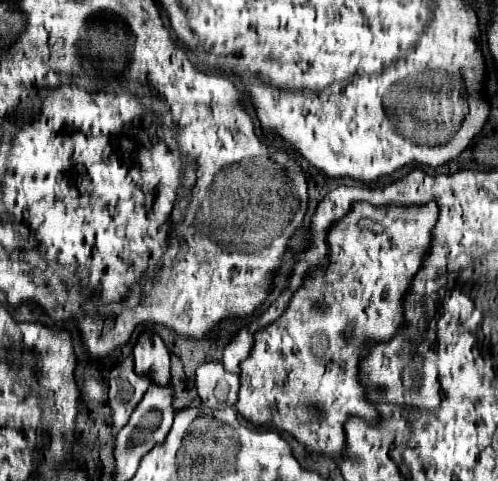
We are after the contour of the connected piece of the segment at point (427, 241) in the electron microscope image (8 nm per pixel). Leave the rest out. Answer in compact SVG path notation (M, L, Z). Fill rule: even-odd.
M426 201L426 203L428 205L386 205L386 207L372 207L372 205L366 205L366 203L364 205L354 205L354 209L346 217L342 217L334 225L330 225L330 229L326 233L328 263L310 267L308 275L304 277L300 289L292 295L292 299L290 299L288 307L284 309L284 313L270 327L264 327L264 329L256 331L254 347L252 347L250 355L240 363L240 393L238 393L236 409L238 409L238 413L244 419L260 421L260 423L272 423L272 425L288 431L290 435L294 435L296 441L300 441L306 447L308 453L326 455L326 457L332 457L332 459L342 457L342 445L346 445L346 437L344 437L346 419L358 417L358 419L370 421L372 425L374 425L374 421L380 421L380 413L378 413L376 403L368 399L366 385L360 383L360 359L364 359L368 355L368 351L370 351L370 347L374 343L390 341L406 325L406 319L404 319L404 295L410 291L416 273L420 271L424 259L428 257L428 251L430 251L430 245L432 245L432 231L434 231L434 225L438 221L438 205L436 205L436 201Z

